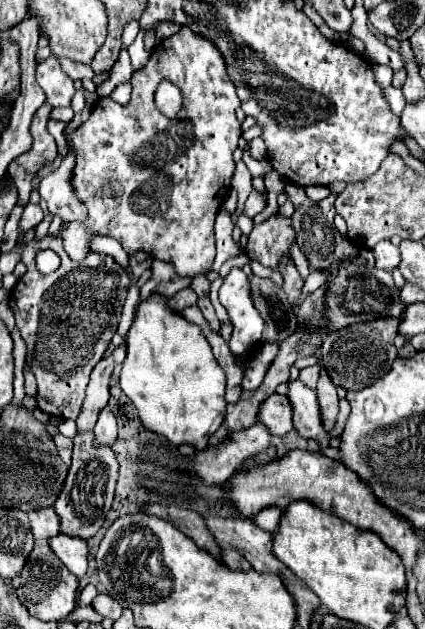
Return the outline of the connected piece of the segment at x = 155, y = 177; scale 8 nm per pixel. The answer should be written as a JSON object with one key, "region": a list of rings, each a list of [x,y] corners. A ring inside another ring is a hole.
{"region":[[[181,28],[177,34],[173,34],[171,38],[159,42],[153,52],[151,52],[151,58],[147,62],[145,68],[137,70],[131,78],[131,84],[133,84],[133,92],[131,92],[131,98],[129,102],[123,106],[123,104],[117,104],[113,102],[111,98],[99,98],[95,102],[95,106],[91,108],[91,116],[87,122],[83,122],[77,130],[73,130],[71,134],[65,136],[67,140],[67,146],[69,150],[73,150],[75,154],[75,168],[73,168],[73,178],[71,178],[71,184],[73,184],[73,190],[75,190],[75,196],[81,200],[83,198],[83,204],[87,206],[87,218],[83,222],[69,222],[65,226],[65,230],[61,232],[63,236],[63,246],[65,246],[65,252],[69,254],[71,260],[77,260],[81,262],[83,258],[87,258],[87,254],[91,252],[91,238],[93,236],[111,236],[115,240],[121,242],[123,250],[127,254],[133,254],[133,252],[147,252],[153,256],[153,260],[163,260],[167,264],[173,264],[175,266],[175,272],[179,276],[187,276],[187,278],[195,278],[199,274],[207,274],[211,270],[211,264],[213,264],[213,258],[215,258],[215,234],[213,234],[213,222],[215,222],[215,216],[219,212],[219,206],[223,204],[223,198],[227,196],[227,190],[229,190],[229,184],[231,184],[231,176],[235,172],[235,162],[233,162],[233,150],[237,148],[237,140],[241,136],[241,124],[235,116],[235,110],[239,108],[239,98],[237,98],[237,92],[235,92],[235,86],[227,74],[227,64],[225,60],[221,58],[219,50],[203,36],[195,34],[191,28]],[[161,80],[169,80],[173,82],[175,86],[179,86],[181,90],[181,96],[183,96],[183,106],[181,110],[177,112],[177,118],[175,120],[169,120],[167,116],[163,116],[157,106],[155,106],[155,90],[159,86]]]}

